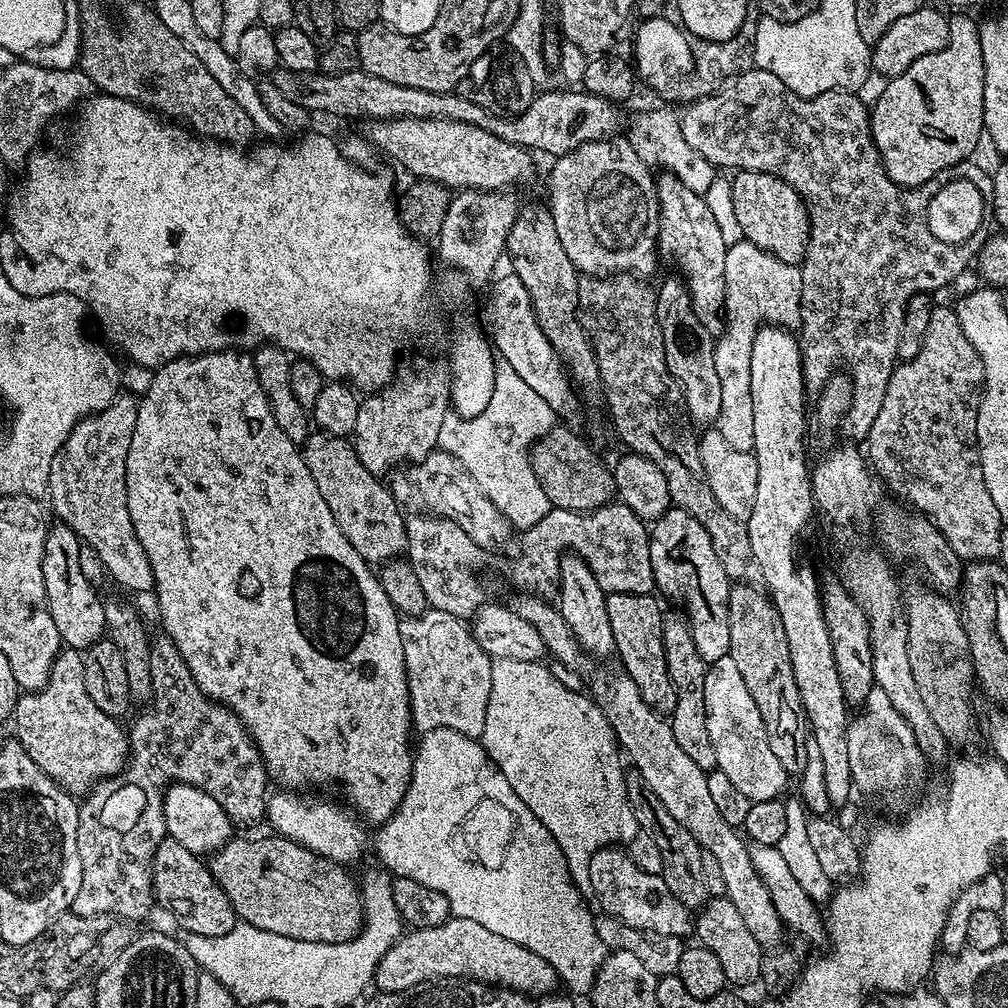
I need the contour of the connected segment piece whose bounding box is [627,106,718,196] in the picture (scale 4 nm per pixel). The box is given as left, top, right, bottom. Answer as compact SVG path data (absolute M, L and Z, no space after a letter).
M660 107L664 108L654 108L640 115L633 122L627 139L634 152L638 154L638 158L641 158L649 168L658 166L659 169L672 172L690 190L704 196L718 175L717 169L686 142L681 128L681 115L678 112L675 113L673 107Z

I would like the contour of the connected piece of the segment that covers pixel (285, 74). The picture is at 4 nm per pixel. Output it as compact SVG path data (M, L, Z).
M280 66L274 72L278 90L286 94L298 106L308 109L309 113L325 112L328 116L341 116L344 120L392 120L395 116L429 116L443 120L461 120L490 130L498 138L516 144L519 148L533 150L541 148L552 158L565 156L578 146L590 144L593 140L611 137L620 128L620 112L613 101L606 97L595 96L585 90L578 92L544 92L532 99L532 105L524 112L509 118L504 114L487 112L482 106L470 102L465 96L451 92L431 92L414 90L410 86L394 86L374 74L357 70L346 73L295 72Z

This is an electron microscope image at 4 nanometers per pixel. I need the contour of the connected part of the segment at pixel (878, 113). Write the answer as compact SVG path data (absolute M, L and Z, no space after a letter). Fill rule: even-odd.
M958 10L948 16L949 35L950 38L942 51L936 52L934 55L927 55L918 58L910 64L906 71L898 76L891 77L886 84L881 96L875 99L870 110L869 120L871 122L872 137L875 140L876 149L880 151L883 158L883 167L887 170L888 177L904 187L916 187L924 184L930 178L943 175L945 172L951 171L955 165L967 161L973 157L974 150L977 148L980 138L984 136L984 106L985 106L985 63L982 59L982 44L980 27L977 20L970 18L965 11Z

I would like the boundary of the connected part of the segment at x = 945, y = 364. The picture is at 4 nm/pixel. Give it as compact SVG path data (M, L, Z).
M955 307L936 308L928 316L924 341L916 356L893 368L886 386L886 398L882 398L882 410L878 410L878 418L874 418L874 426L870 426L866 437L866 459L875 475L879 479L881 476L889 490L905 500L901 500L905 505L925 516L964 562L996 560L1002 550L1002 534L1006 531L998 506L994 506L990 490L986 490L980 448L976 445L978 410L983 396L984 367L982 358L978 358L978 350L974 350L970 338L962 334Z

